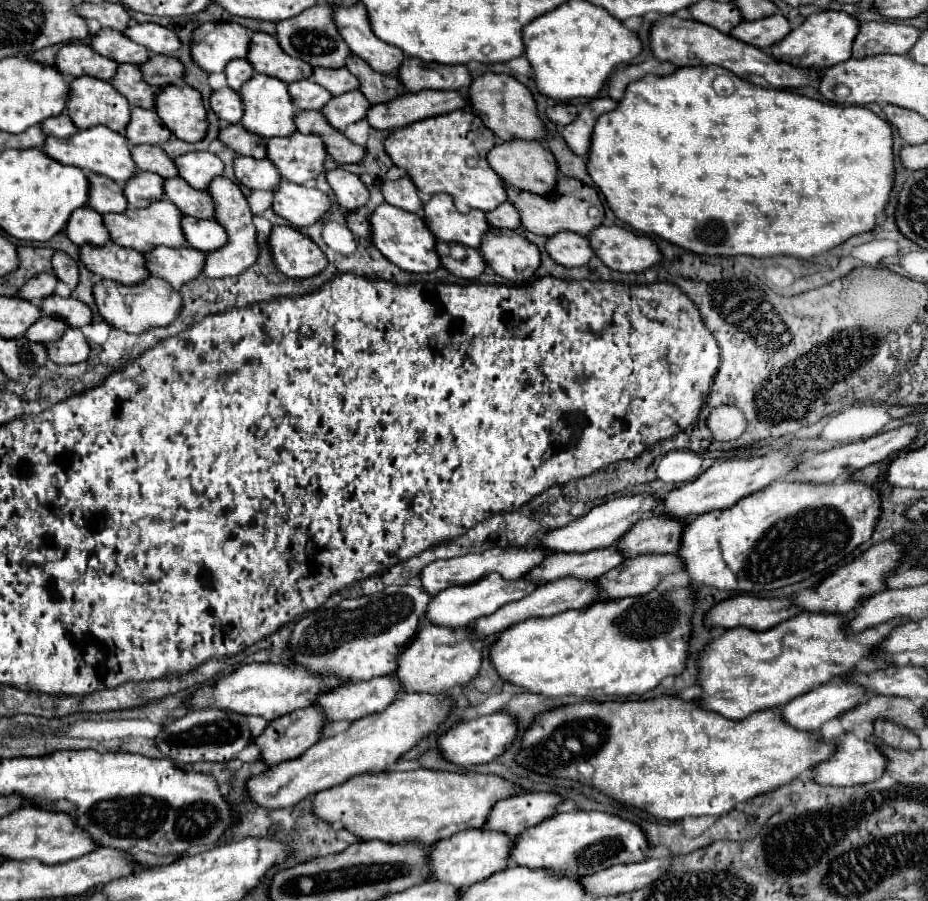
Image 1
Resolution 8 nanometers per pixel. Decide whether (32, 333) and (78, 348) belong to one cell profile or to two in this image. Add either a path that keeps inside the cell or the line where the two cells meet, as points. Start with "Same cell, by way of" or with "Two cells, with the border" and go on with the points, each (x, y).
Two cells, with the border (44, 343), (54, 342), (56, 341), (56, 339), (61, 339), (62, 335), (70, 327)

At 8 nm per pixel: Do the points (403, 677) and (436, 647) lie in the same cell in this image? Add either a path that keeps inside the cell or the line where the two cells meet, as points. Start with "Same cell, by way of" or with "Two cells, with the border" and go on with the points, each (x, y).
Same cell, by way of (417, 661)

